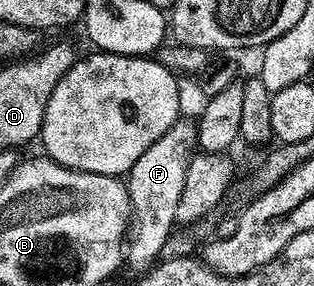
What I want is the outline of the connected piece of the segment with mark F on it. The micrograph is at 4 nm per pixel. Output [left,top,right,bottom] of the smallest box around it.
[125,118,198,265]

